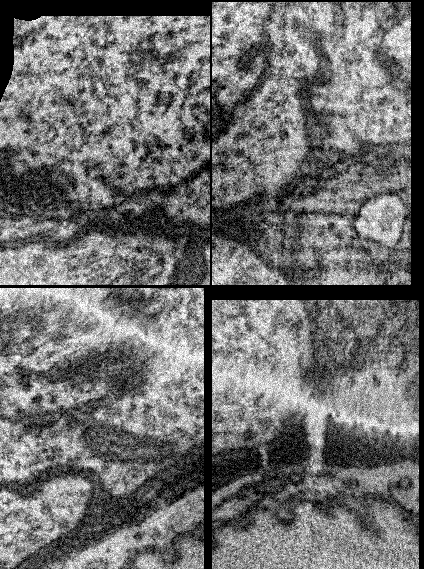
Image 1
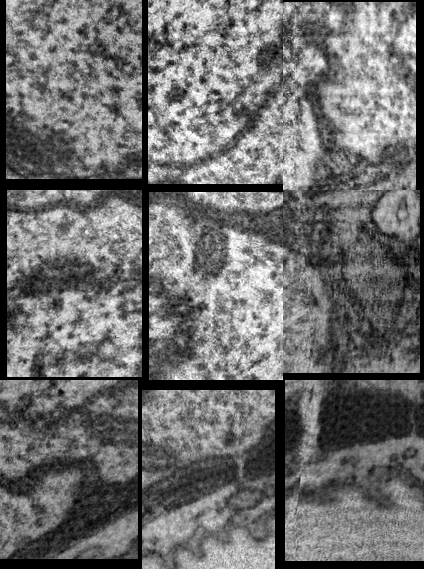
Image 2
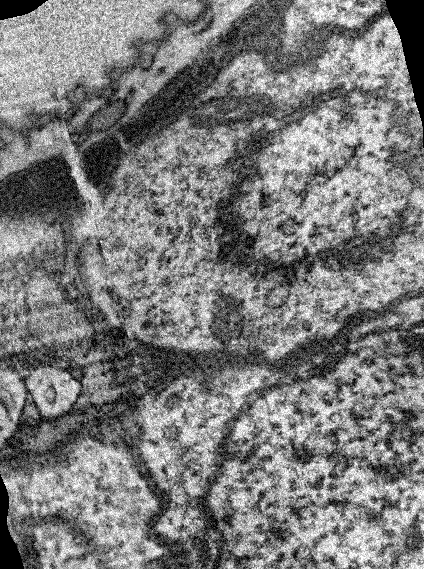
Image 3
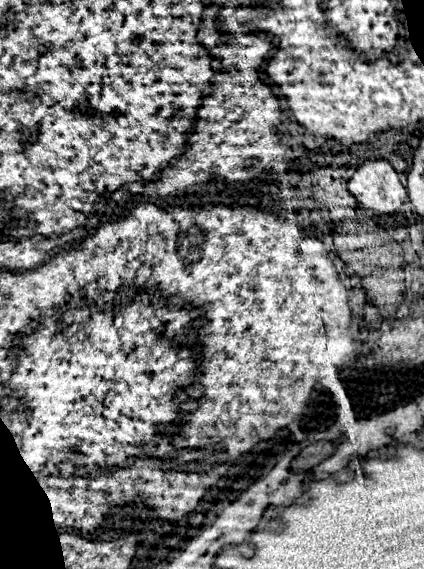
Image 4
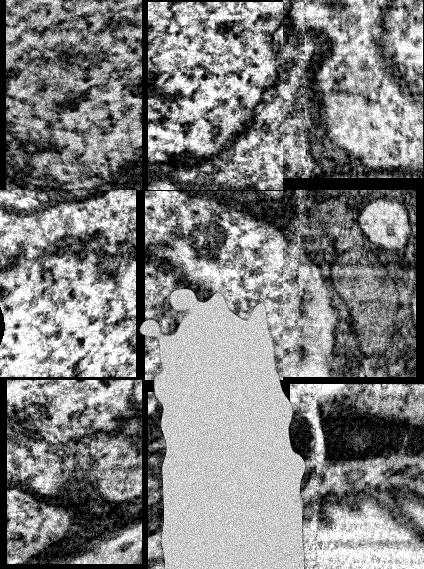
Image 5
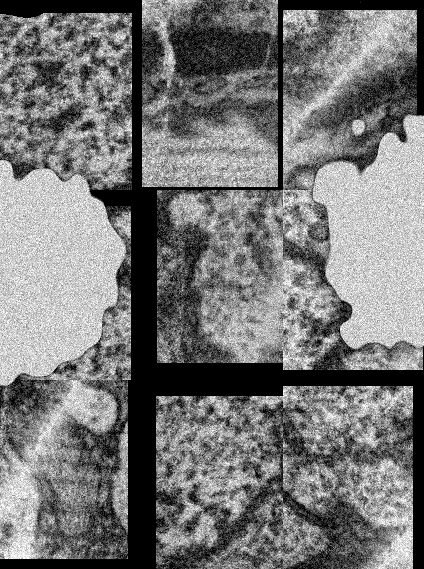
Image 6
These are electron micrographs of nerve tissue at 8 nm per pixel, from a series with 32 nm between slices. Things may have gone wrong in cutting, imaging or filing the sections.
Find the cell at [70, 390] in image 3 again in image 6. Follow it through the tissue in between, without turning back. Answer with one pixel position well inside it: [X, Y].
[92, 407]

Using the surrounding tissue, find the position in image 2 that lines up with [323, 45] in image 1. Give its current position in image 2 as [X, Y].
[334, 45]

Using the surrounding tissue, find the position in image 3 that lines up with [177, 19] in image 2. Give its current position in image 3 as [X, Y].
[322, 532]

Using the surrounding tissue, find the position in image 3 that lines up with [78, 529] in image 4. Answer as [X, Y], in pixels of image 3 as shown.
[342, 32]

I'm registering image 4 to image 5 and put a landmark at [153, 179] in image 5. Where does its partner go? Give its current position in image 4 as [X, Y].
[128, 200]

